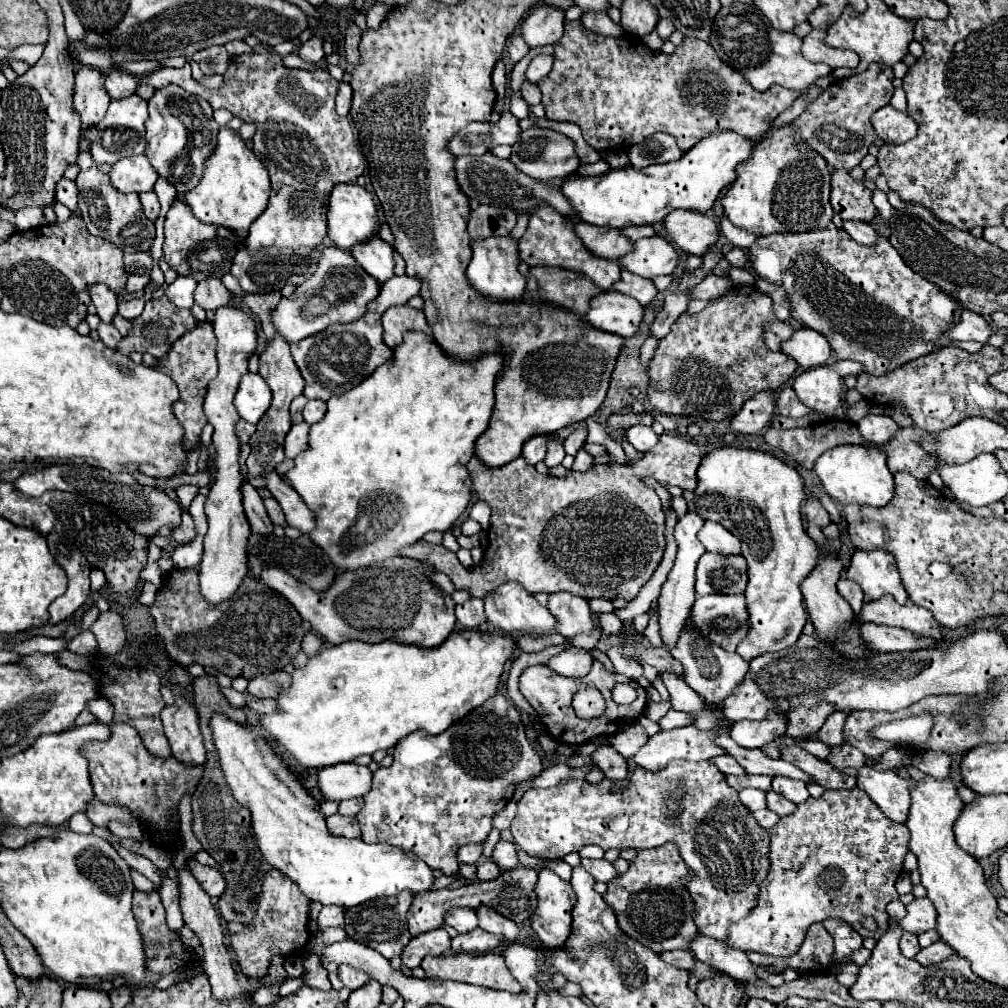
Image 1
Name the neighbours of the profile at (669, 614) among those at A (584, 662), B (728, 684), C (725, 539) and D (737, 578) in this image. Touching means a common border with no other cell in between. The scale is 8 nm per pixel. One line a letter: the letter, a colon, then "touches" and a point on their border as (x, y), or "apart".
A: apart
B: touches (678, 637)
C: touches (699, 539)
D: touches (695, 573)

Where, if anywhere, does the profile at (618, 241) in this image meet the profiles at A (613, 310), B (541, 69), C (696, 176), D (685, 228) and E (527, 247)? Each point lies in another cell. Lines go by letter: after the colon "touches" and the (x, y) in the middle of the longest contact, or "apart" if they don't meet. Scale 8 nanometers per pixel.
A: apart
B: apart
C: touches (597, 225)
D: apart
E: touches (587, 248)

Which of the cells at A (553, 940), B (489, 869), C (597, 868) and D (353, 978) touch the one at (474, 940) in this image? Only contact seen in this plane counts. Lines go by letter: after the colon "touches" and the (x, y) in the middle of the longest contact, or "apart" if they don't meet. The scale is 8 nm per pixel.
A: apart
B: apart
C: apart
D: apart

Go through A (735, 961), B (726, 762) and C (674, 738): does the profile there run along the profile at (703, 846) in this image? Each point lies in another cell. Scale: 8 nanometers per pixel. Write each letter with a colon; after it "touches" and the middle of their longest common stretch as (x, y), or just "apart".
A: touches (712, 937)
B: touches (717, 767)
C: touches (669, 762)

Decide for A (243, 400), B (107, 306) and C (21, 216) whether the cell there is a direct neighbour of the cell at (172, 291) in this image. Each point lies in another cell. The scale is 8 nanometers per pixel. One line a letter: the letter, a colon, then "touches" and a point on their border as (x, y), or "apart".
A: apart
B: apart
C: apart

